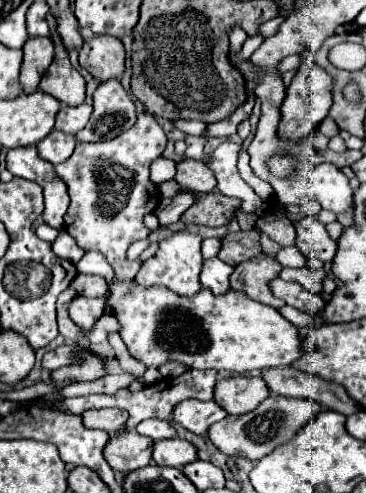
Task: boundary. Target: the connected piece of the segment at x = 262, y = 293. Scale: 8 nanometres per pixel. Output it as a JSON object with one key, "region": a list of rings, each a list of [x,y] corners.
{"region":[[[266,254],[246,262],[246,264],[238,264],[234,268],[234,272],[230,274],[230,286],[234,290],[242,290],[246,292],[250,298],[270,304],[274,308],[282,308],[284,302],[280,298],[274,298],[268,282],[274,280],[280,274],[282,266],[276,258],[270,258]]]}

